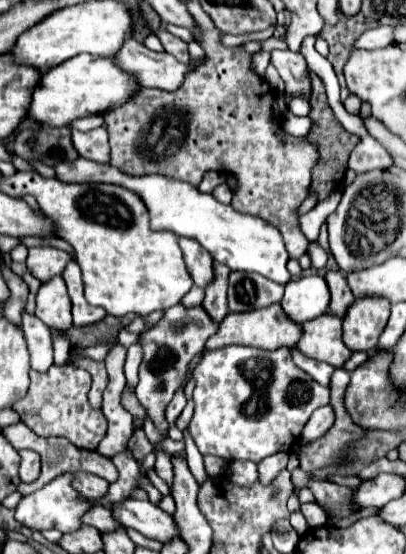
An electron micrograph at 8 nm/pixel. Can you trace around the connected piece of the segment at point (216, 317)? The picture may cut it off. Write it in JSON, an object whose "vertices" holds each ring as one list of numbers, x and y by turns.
{"vertices":[[215,264,215,280,205,288,205,300,203,310,207,310,207,316,211,316,213,322,221,322,227,314,227,276,229,270,223,264]]}

